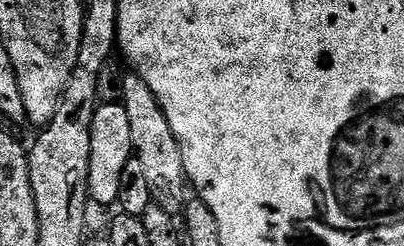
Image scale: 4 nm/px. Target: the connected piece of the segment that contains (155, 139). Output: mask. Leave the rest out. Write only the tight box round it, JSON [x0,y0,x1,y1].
[121,74,187,213]

